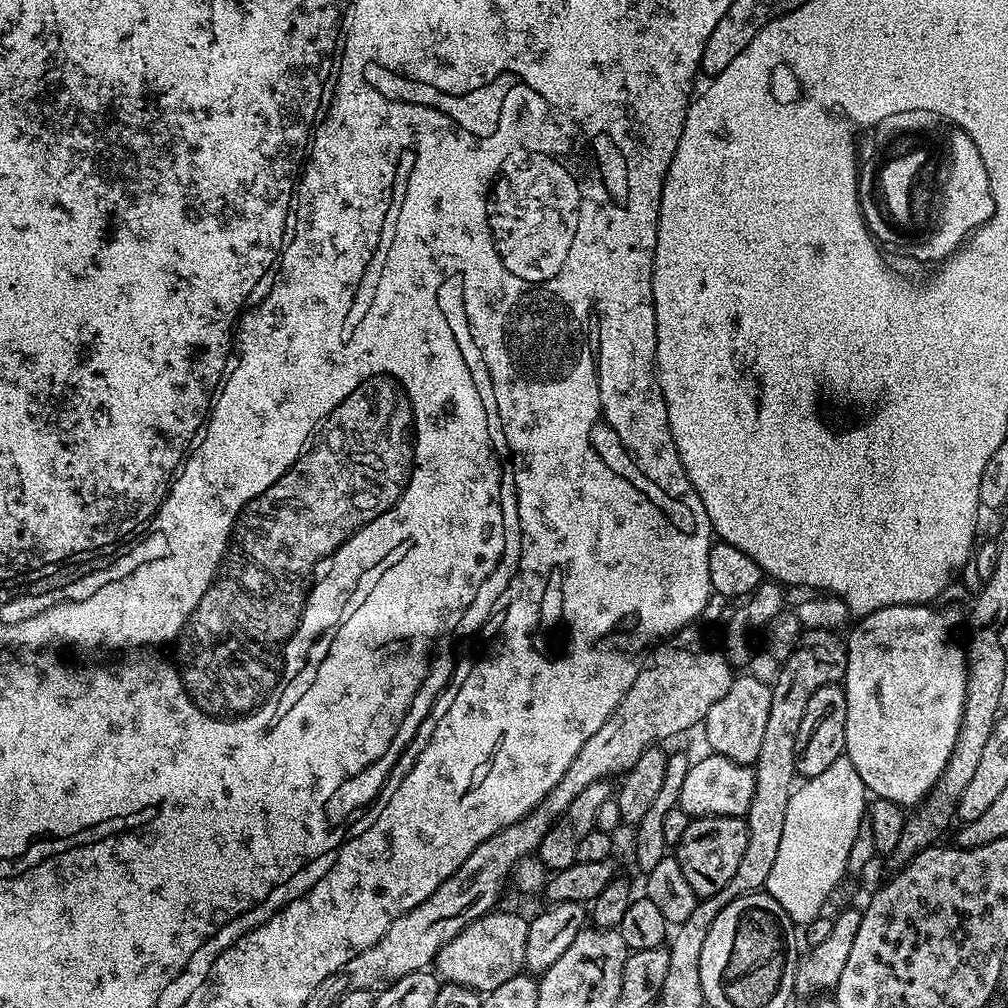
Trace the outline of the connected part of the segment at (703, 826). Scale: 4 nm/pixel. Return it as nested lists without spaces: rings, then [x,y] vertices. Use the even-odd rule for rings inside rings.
[[[701,816],[689,819],[686,834],[682,834],[674,855],[686,882],[690,882],[690,890],[694,890],[698,898],[718,894],[718,890],[722,890],[722,886],[734,878],[734,870],[738,870],[738,862],[742,862],[742,854],[746,850],[747,837],[747,823],[738,816]]]

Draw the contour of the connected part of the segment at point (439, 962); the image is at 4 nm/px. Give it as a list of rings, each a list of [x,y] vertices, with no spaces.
[[[493,910],[468,924],[454,939],[440,948],[434,968],[443,981],[487,994],[523,971],[528,933],[527,917],[500,911]]]

